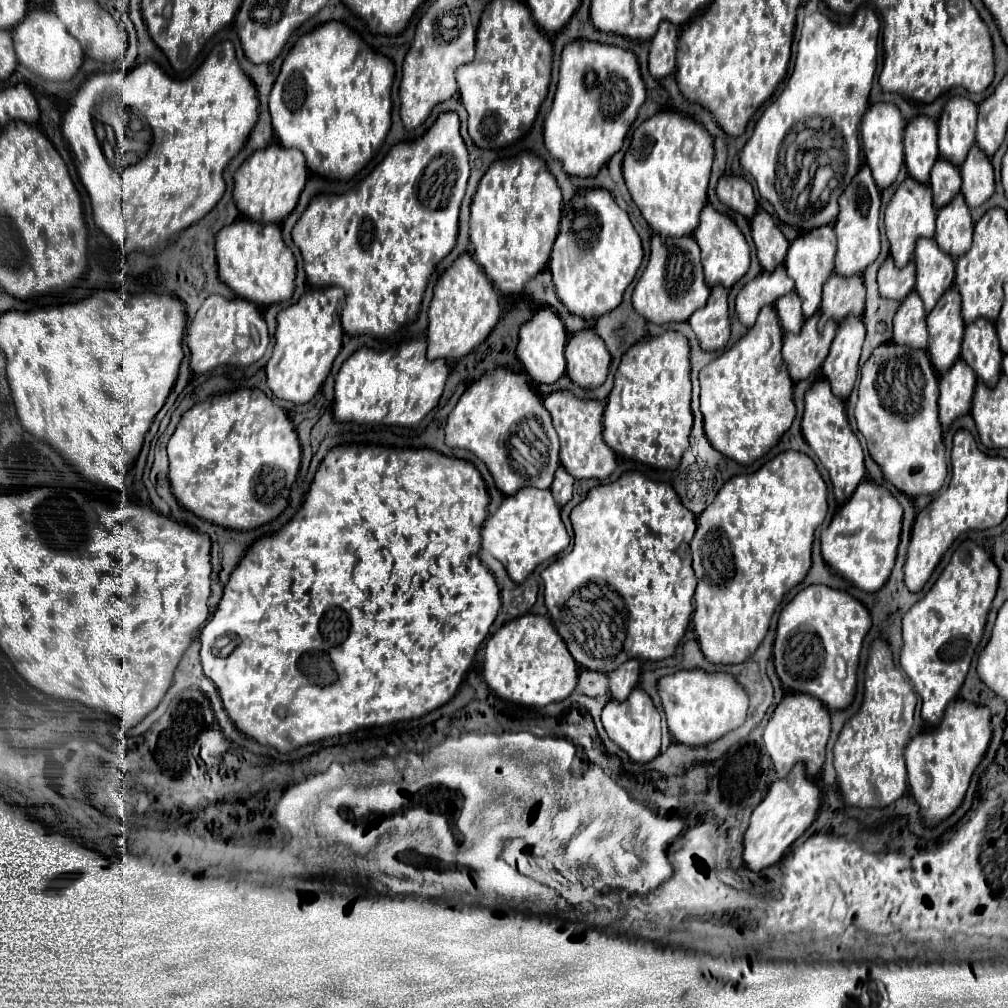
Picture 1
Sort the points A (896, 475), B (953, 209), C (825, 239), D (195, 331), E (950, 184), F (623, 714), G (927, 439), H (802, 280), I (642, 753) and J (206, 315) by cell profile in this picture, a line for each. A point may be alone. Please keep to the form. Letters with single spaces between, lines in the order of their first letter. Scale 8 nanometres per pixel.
A G
B
C H
D J
E
F I

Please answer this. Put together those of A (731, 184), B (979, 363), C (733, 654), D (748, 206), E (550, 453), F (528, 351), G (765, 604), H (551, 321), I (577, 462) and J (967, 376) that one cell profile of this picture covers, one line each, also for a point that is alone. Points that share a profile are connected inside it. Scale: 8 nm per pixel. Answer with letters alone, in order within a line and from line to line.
A D
B
C G
E
F H
I
J

